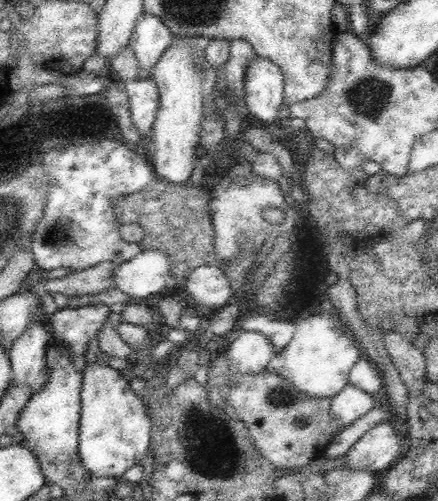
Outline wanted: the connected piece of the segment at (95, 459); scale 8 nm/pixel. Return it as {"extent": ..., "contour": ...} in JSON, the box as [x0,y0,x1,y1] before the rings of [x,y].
{"extent":[79,360,153,476],"contour":[[[99,360],[83,370],[79,455],[82,466],[91,476],[122,476],[152,449],[153,426],[143,396],[134,393],[129,379],[122,373]]]}

